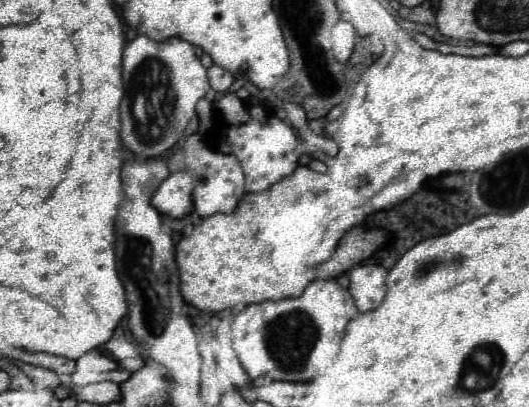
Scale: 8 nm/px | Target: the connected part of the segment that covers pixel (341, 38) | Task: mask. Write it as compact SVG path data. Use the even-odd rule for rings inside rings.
M339 21L333 27L333 55L339 63L345 63L351 57L355 41L357 41L357 35L351 23Z

